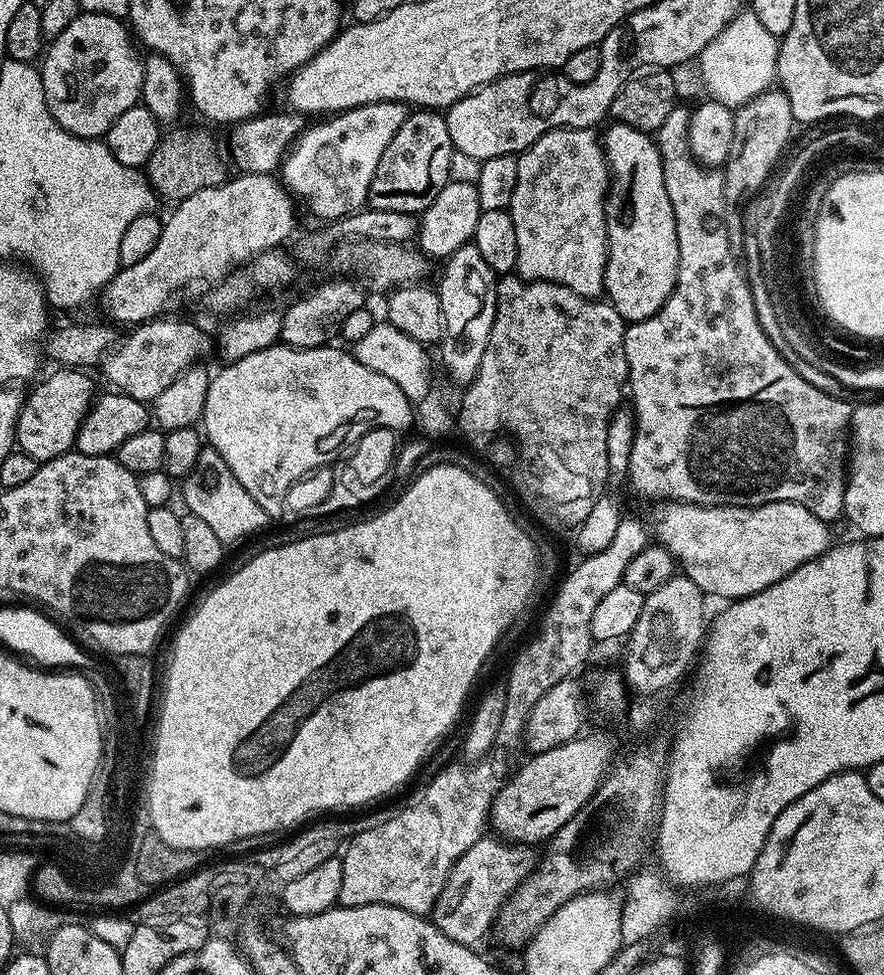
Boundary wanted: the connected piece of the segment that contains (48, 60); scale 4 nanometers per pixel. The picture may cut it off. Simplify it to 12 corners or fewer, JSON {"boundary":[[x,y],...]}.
{"boundary":[[81,12],[42,56],[62,130],[104,138],[140,104],[124,20]]}

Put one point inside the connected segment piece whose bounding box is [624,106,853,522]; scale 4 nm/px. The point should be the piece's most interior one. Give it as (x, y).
(721, 418)

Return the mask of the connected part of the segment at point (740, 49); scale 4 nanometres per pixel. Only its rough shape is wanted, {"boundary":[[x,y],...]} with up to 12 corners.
{"boundary":[[741,10],[698,57],[737,109],[776,80],[778,38]]}

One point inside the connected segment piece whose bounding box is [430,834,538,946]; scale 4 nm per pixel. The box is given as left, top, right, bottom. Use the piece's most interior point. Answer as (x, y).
(479, 883)

